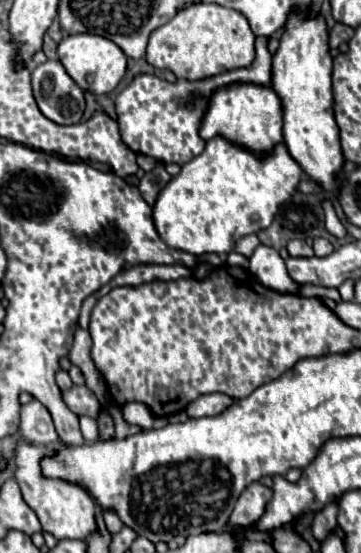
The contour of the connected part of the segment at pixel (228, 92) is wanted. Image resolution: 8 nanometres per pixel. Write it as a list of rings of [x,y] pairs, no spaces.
[[[231,84],[223,90],[215,90],[199,134],[203,140],[219,136],[243,150],[253,152],[255,156],[267,156],[277,144],[283,144],[281,126],[281,100],[271,88],[255,84]]]

